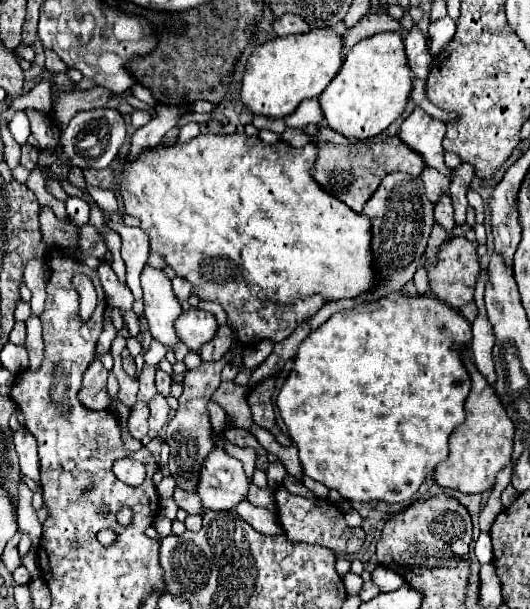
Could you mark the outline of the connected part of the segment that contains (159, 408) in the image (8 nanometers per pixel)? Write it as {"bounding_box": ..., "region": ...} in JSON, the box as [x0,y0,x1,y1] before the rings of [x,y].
{"bounding_box":[149,396,169,434],"region":[[[157,396],[155,400],[151,400],[149,404],[149,410],[151,410],[151,418],[149,418],[149,428],[159,434],[163,430],[163,426],[167,424],[167,418],[169,418],[169,404],[165,400],[165,396]]]}

